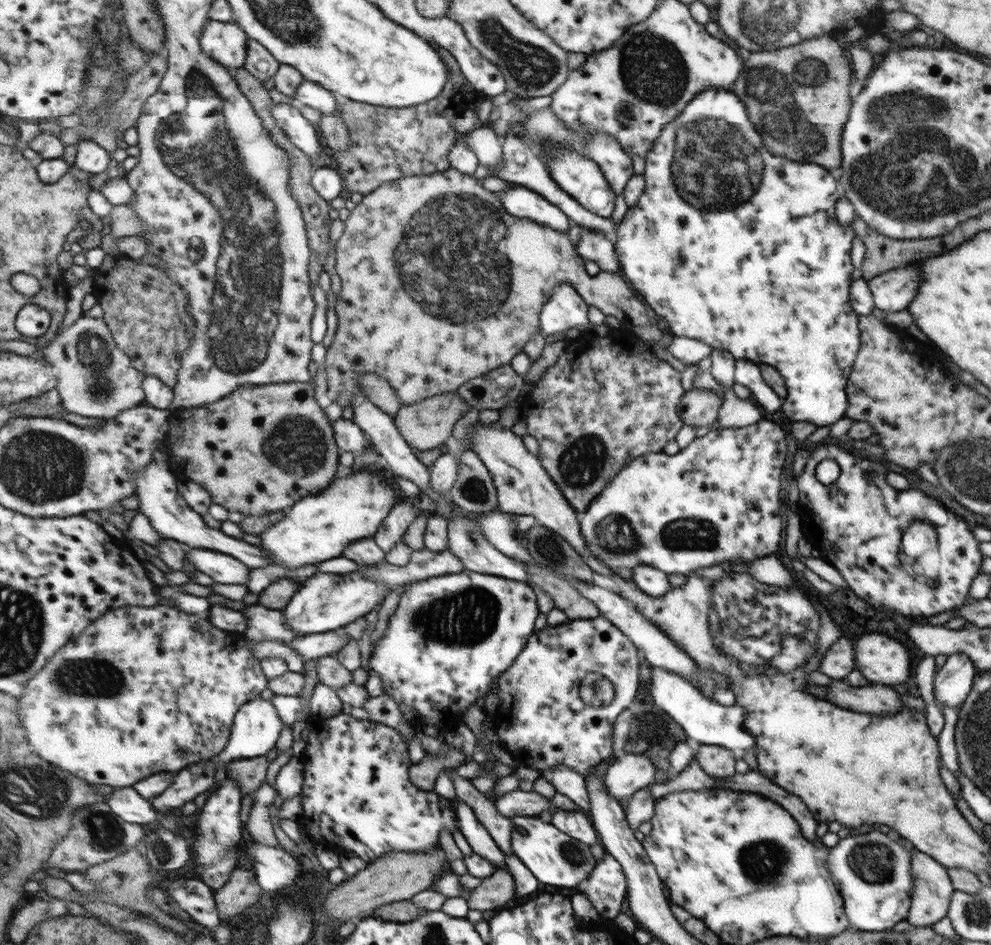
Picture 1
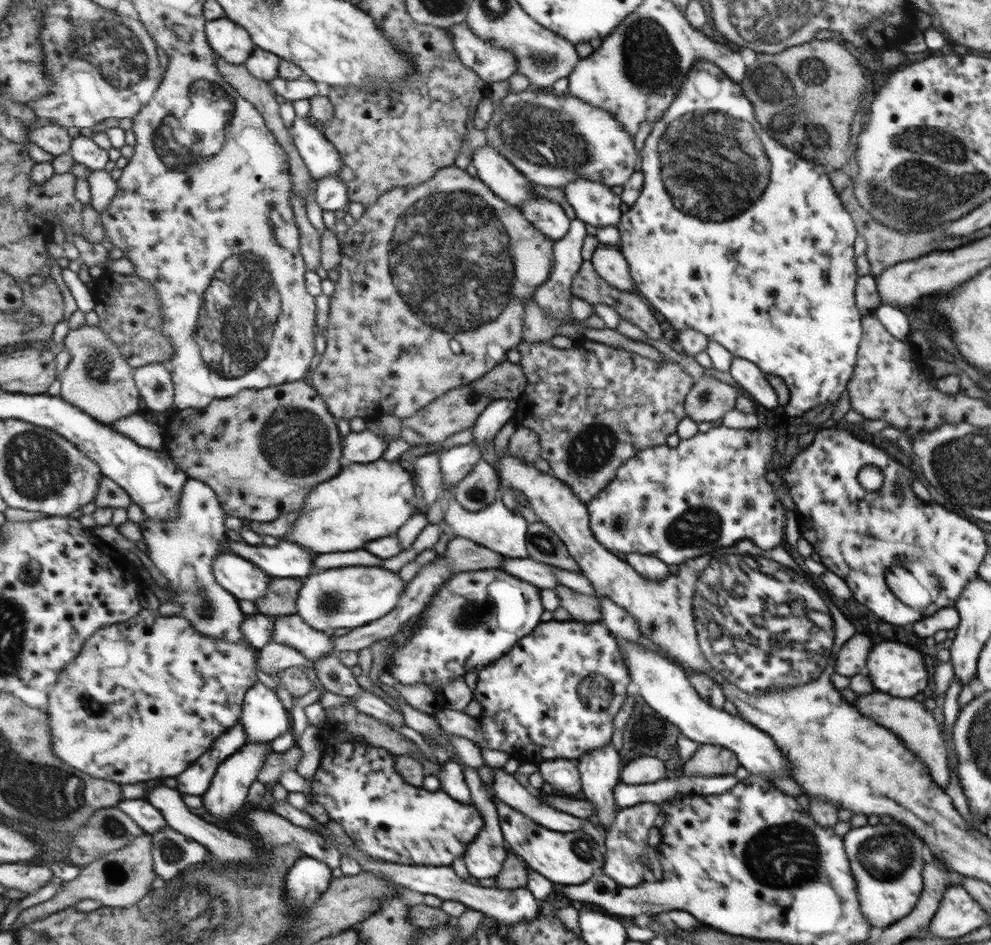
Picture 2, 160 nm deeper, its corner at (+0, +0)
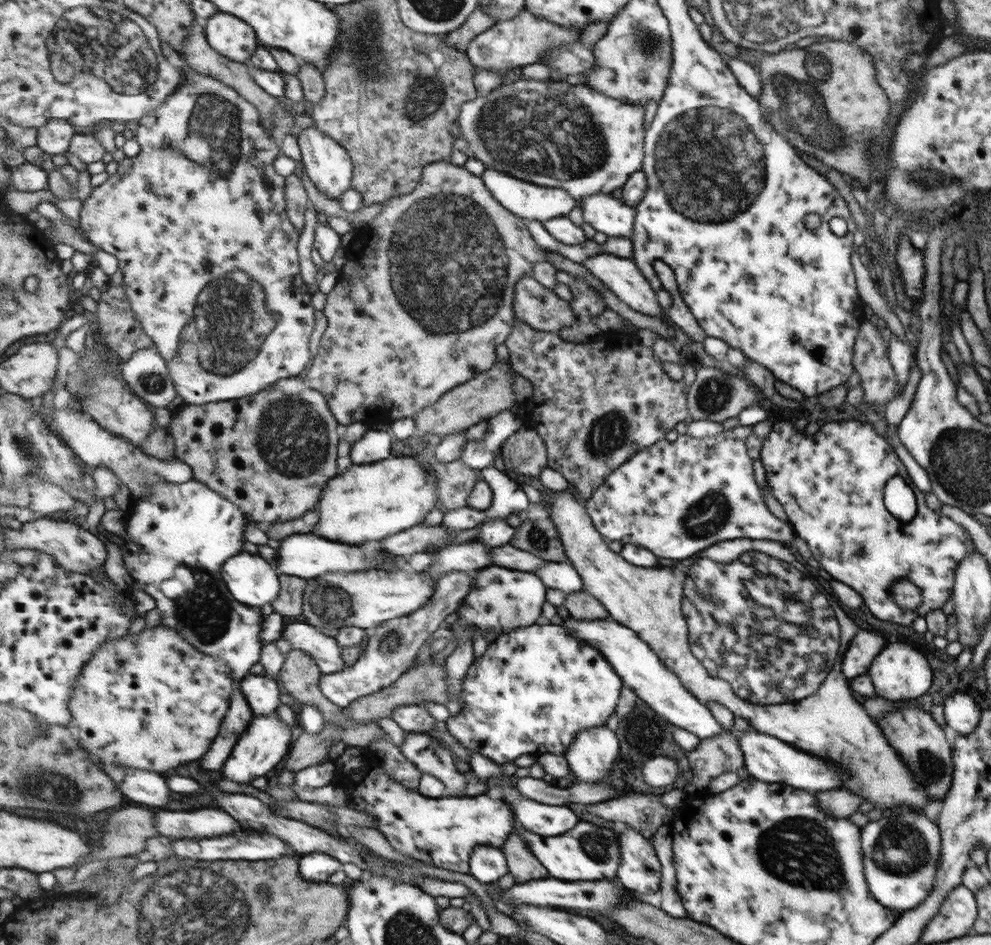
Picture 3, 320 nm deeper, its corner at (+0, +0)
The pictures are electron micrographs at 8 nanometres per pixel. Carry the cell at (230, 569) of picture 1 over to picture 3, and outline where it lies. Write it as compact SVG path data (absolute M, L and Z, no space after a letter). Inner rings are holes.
M243 551L230 558L222 568L222 577L240 603L250 607L271 604L280 595L280 574L260 554Z

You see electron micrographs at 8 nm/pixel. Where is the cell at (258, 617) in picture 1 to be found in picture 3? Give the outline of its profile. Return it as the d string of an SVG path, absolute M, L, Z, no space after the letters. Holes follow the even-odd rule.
M304 619L286 624L282 638L291 640L293 649L303 650L317 660L321 676L346 670L345 660L342 659L343 648L336 638L326 636L321 629L312 626Z

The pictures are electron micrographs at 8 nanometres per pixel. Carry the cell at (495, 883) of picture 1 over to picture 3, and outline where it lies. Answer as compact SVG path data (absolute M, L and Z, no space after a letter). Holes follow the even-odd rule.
M517 833L511 834L500 847L503 853L508 873L519 884L533 879L544 879L548 876L537 858L530 854L529 847Z

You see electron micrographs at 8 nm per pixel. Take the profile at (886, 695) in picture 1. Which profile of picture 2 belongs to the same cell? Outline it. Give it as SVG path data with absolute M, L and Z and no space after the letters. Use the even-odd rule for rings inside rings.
M876 690L859 696L856 698L856 702L854 707L859 708L859 712L863 712L863 716L871 716L871 720L875 720L877 724L883 724L883 728L893 730L894 735L902 740L902 743L911 752L914 752L919 761L923 761L923 765L927 765L927 771L929 771L930 777L934 778L935 784L942 789L946 788L947 783L950 782L950 776L946 766L945 748L931 711L925 710L922 703L913 699L901 699Z

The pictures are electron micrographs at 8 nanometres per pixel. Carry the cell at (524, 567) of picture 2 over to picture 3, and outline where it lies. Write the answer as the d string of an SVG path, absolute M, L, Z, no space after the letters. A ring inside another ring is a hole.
M545 562L534 573L543 580L547 588L557 589L564 594L583 590L582 582L577 571L569 562Z

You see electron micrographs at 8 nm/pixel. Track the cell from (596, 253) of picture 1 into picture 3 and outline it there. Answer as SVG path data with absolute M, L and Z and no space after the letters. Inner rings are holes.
M600 252L586 258L582 265L631 310L657 318L666 314L651 285L631 258Z

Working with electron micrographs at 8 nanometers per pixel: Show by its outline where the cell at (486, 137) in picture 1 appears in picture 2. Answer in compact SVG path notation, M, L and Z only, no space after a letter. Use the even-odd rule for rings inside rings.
M485 144L473 150L471 163L474 176L510 206L519 208L532 198L539 199L527 179L505 157L499 155L499 150Z

